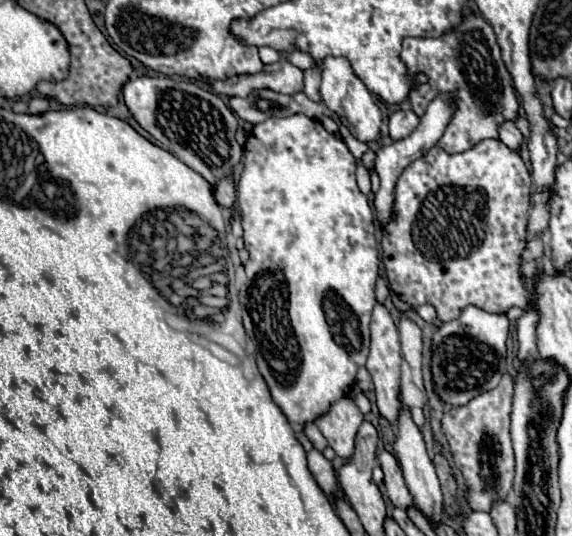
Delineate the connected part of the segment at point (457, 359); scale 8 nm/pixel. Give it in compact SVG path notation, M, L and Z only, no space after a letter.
M466 307L460 317L446 321L432 337L432 373L436 391L448 405L466 405L484 391L494 389L506 373L508 317L488 313L480 307Z

